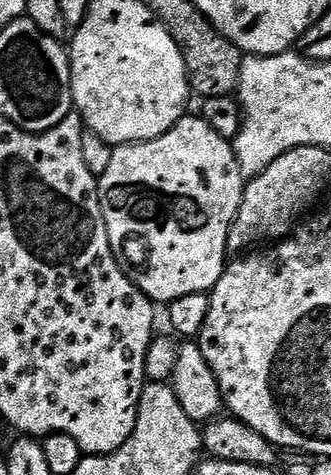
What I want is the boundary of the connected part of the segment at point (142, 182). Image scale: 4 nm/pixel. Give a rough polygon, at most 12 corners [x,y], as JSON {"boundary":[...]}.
{"boundary":[[187,114],[99,179],[128,279],[213,292],[244,177]]}

